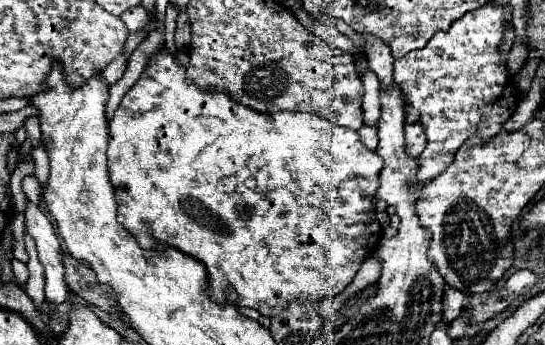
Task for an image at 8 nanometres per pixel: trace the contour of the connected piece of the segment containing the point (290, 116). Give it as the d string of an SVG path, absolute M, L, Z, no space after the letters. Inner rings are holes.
M160 45L156 53L148 57L148 63L136 81L136 85L124 95L120 107L116 109L114 117L110 119L110 149L108 149L108 171L110 181L116 191L116 203L118 203L118 223L122 223L142 247L152 249L156 247L154 241L164 241L190 257L200 259L208 269L210 279L210 297L214 301L224 301L224 289L234 287L238 291L238 305L252 307L260 311L266 317L274 317L282 313L290 301L316 301L322 297L334 297L342 293L354 279L354 275L360 269L360 263L374 251L378 245L378 239L382 235L382 227L378 225L378 219L370 215L368 211L374 205L374 195L378 189L378 171L382 169L382 159L370 149L366 149L360 143L360 137L356 131L340 127L330 123L328 119L322 119L314 113L258 113L252 111L240 103L234 103L228 95L214 91L214 89L202 89L190 81L186 81L186 69L178 63L176 51L170 51L166 45ZM142 223L148 223L150 231L136 231L142 227Z

